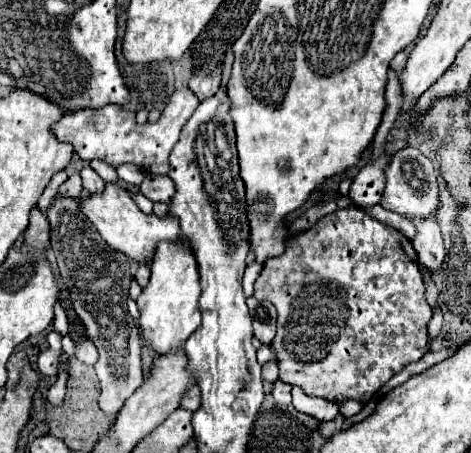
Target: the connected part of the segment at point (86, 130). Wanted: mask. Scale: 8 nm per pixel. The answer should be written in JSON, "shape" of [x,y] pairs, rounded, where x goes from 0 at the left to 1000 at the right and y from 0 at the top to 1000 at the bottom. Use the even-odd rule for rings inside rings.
{"shape":[[[386,194],[365,208],[340,265],[327,274],[310,269],[297,278],[289,269],[289,249],[280,243],[263,243],[259,234],[229,230],[208,243],[178,238],[178,243],[140,252],[123,265],[123,274],[110,278],[110,287],[123,309],[149,313],[174,353],[208,349],[242,371],[255,362],[289,362],[297,375],[306,375],[314,384],[357,384],[357,375],[361,375],[357,344],[361,344],[365,327],[374,322],[391,274],[399,269],[399,260],[408,256],[408,247],[416,243],[420,230],[425,225],[412,212],[412,203],[403,203],[399,194]]]}

